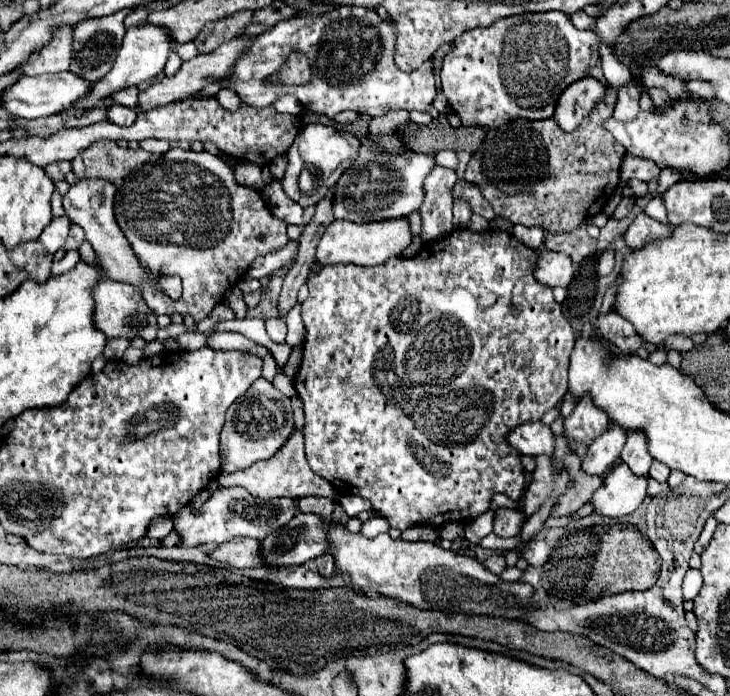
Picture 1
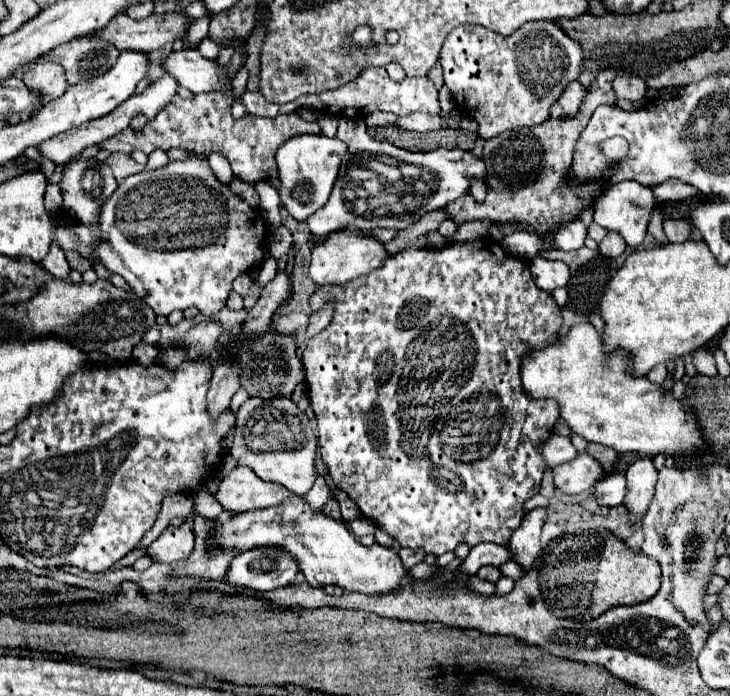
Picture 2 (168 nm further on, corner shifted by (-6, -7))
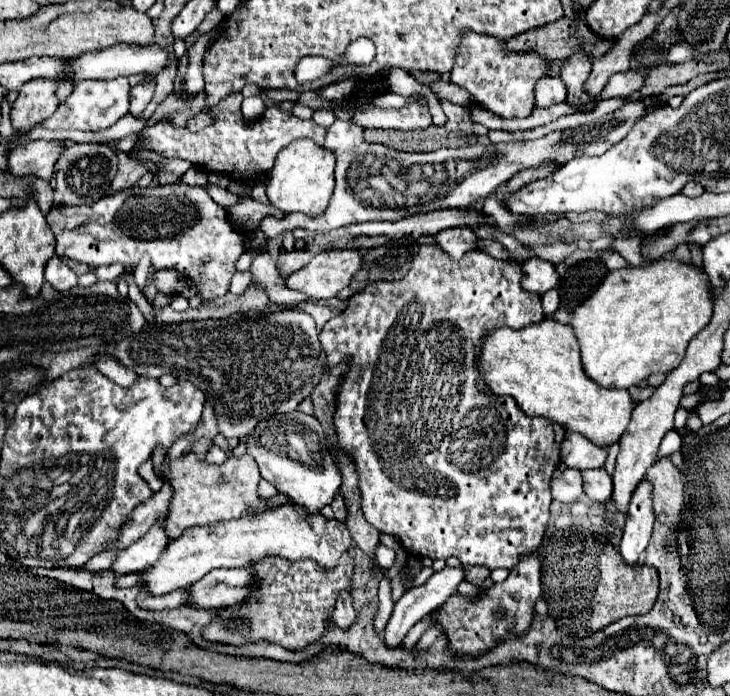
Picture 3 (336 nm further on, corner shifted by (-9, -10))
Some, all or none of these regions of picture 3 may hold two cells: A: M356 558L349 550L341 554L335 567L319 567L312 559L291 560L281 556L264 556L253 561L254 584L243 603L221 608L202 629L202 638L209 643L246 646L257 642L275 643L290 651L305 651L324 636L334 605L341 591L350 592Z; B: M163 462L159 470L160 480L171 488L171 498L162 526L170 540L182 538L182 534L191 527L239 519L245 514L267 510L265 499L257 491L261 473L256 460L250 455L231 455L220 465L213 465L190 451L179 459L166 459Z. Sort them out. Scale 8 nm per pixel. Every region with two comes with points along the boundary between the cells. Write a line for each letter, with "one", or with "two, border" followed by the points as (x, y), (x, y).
A: one
B: one

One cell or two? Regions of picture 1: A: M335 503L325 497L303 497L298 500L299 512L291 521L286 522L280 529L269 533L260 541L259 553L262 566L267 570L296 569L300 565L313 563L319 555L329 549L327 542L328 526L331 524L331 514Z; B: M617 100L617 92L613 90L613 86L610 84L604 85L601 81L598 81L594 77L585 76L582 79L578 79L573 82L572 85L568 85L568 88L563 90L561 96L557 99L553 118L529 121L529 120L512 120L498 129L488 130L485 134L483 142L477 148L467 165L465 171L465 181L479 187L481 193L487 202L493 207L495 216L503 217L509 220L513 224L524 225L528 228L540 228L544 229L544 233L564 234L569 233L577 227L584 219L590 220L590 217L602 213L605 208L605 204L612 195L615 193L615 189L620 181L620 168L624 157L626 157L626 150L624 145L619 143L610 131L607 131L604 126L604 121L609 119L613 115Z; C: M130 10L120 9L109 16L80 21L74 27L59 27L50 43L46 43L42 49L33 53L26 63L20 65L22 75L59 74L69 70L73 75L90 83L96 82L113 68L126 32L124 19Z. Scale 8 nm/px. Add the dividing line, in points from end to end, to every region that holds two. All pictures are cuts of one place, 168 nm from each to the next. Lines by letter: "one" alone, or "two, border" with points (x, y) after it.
A: two, border (299, 512), (318, 514), (329, 521)
B: two, border (606, 85), (605, 93), (574, 130), (566, 132), (555, 123), (553, 118)
C: two, border (74, 27), (71, 34), (72, 43), (69, 69)

